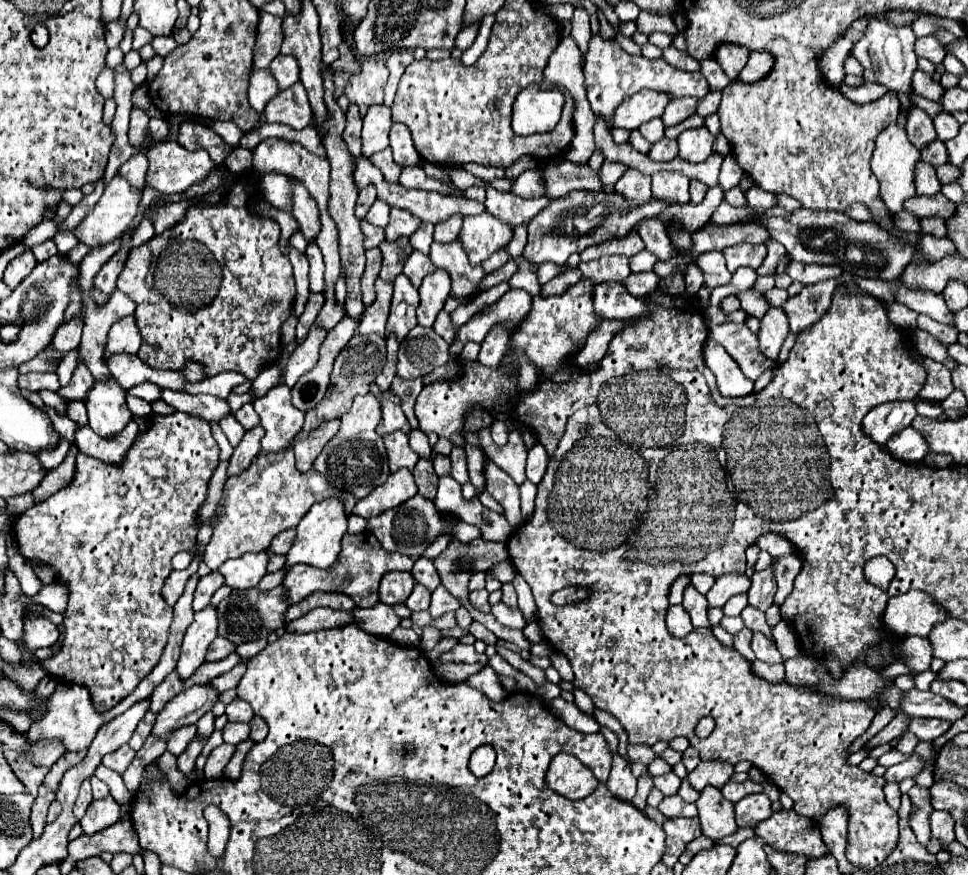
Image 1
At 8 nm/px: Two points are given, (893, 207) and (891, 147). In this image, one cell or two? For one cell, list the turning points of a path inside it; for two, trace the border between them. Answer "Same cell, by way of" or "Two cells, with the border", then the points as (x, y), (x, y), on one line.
Same cell, by way of (900, 177)

